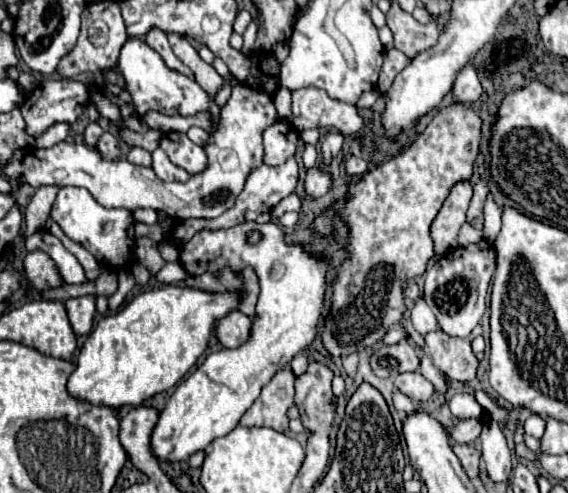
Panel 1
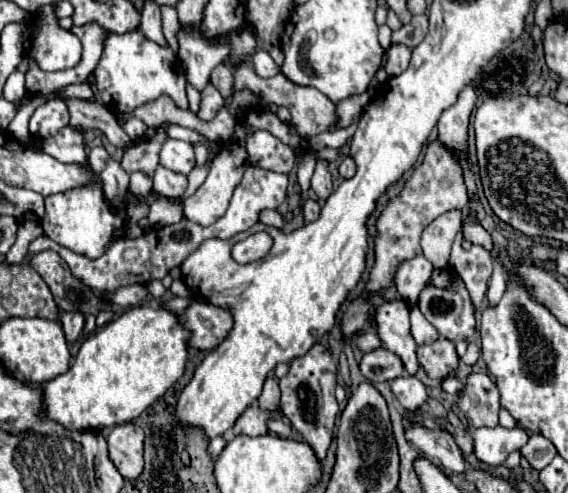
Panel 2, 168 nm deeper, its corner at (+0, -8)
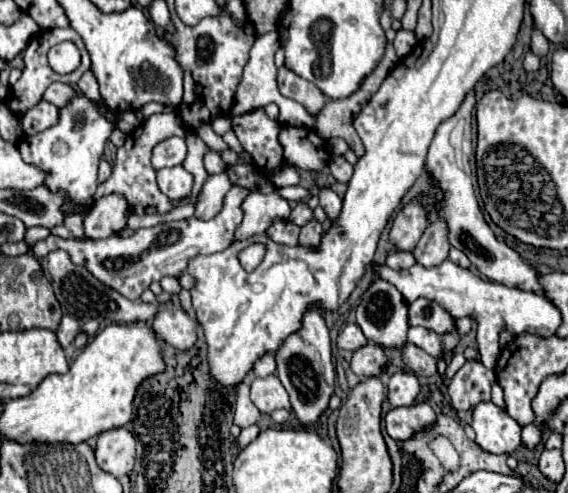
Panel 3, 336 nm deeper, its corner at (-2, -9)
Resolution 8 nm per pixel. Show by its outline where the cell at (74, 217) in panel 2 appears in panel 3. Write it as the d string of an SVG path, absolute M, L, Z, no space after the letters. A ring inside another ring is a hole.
M77 96L61 108L61 118L55 126L33 136L23 136L19 140L23 160L49 172L45 182L47 188L51 192L65 192L65 204L61 204L65 218L51 230L53 236L61 236L65 240L87 240L83 220L95 202L95 192L99 186L97 166L111 130L113 124L103 118L103 110L93 106L85 96Z

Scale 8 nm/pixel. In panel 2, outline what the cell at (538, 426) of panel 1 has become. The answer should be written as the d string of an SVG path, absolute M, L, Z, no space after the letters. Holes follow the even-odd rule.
M479 427L473 433L473 441L475 441L475 455L479 457L479 461L497 467L503 465L507 455L513 451L519 451L519 447L525 445L527 441L527 433L521 427Z

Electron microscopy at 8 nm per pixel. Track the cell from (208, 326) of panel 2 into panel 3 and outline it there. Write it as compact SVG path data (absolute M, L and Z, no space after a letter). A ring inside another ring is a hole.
M167 306L161 312L157 312L153 330L159 338L163 338L163 342L171 344L173 348L191 350L197 344L201 326L191 312L183 308Z

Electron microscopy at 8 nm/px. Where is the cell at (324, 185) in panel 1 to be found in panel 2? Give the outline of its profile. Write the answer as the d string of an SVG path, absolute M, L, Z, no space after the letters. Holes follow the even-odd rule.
M307 199L307 203L303 205L303 219L305 219L305 223L315 221L317 217L319 217L319 205L315 201Z

